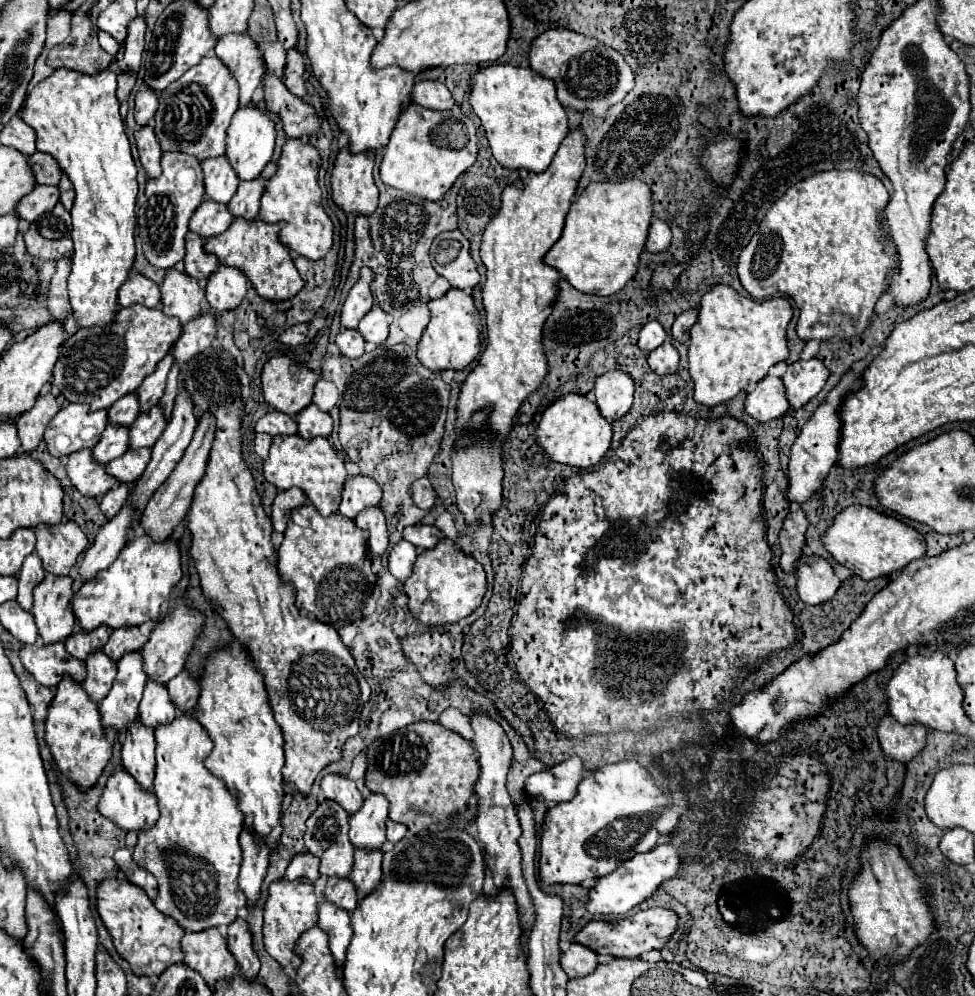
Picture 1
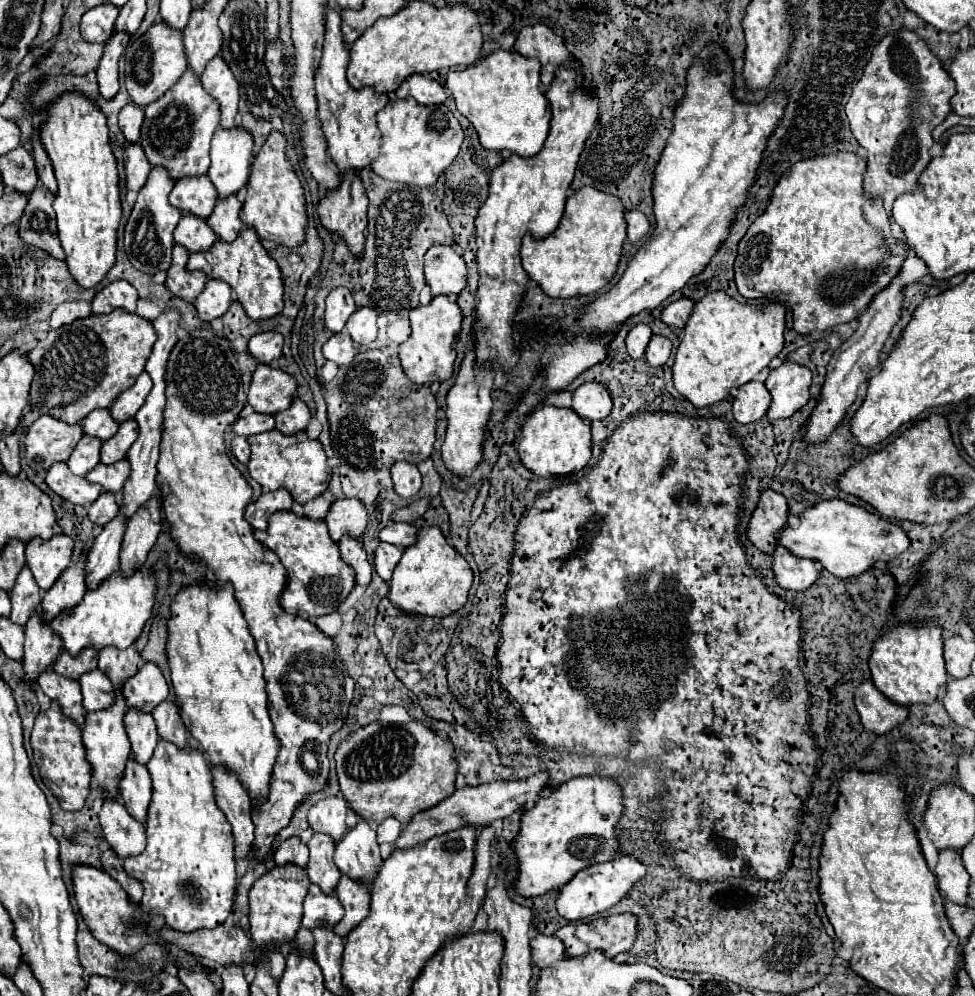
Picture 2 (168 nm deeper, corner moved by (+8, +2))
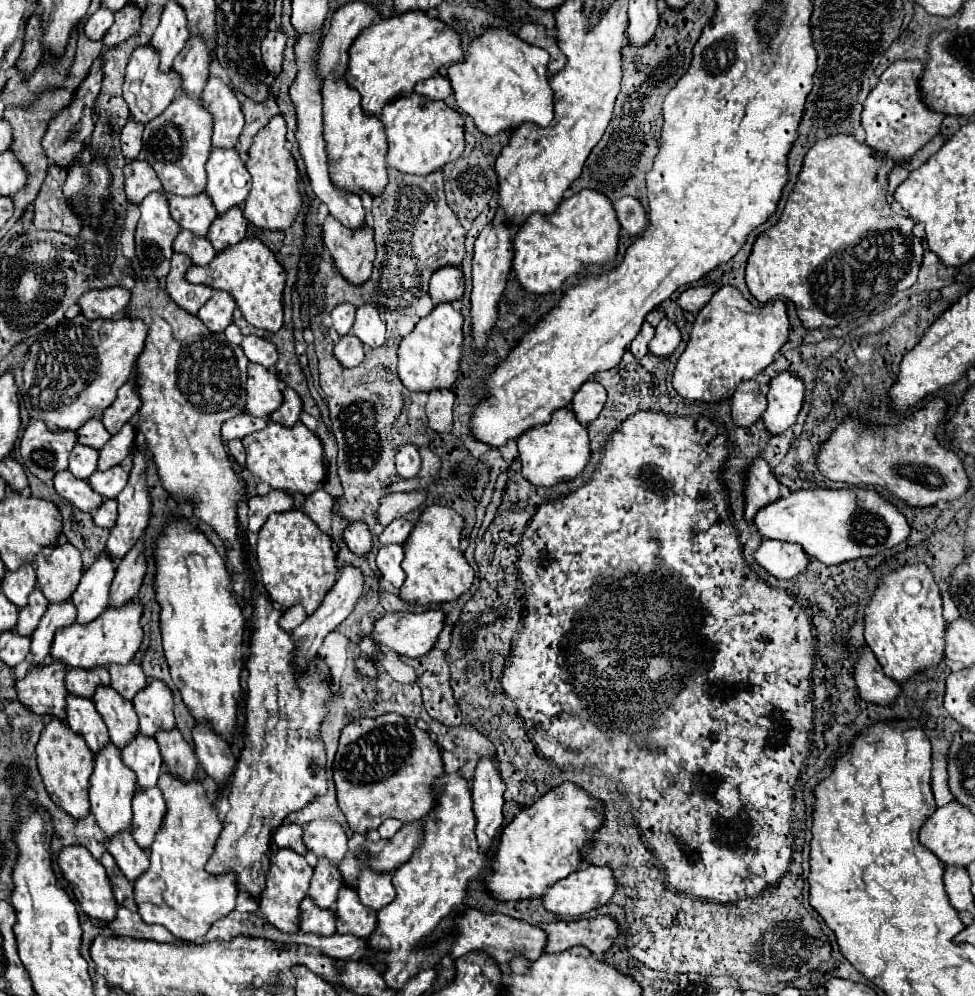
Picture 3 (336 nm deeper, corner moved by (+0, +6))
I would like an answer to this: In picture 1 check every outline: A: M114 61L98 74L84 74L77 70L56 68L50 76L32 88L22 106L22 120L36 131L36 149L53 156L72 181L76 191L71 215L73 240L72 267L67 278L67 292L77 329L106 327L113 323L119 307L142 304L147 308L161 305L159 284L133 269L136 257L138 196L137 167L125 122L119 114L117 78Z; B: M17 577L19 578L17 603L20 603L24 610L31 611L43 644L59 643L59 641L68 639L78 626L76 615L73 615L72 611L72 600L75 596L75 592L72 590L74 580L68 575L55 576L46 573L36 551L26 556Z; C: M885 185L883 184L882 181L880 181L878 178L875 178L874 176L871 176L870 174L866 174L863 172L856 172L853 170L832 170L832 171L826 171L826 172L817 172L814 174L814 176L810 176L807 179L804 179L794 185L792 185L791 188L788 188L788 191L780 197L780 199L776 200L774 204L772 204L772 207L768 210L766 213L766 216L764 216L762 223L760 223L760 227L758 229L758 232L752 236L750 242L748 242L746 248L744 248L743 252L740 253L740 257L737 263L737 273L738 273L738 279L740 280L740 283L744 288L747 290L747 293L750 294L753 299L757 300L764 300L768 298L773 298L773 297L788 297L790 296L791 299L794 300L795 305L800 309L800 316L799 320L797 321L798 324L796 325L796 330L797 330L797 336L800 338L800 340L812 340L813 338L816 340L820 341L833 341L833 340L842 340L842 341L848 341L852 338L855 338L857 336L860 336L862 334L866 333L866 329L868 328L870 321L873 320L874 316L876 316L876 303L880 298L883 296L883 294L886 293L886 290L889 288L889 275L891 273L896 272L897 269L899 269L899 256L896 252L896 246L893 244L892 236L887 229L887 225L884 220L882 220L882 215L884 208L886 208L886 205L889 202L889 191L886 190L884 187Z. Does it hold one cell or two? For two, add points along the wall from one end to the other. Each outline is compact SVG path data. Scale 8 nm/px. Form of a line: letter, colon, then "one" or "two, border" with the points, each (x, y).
A: two, border (133, 270), (127, 275), (117, 291), (117, 303), (120, 306)
B: two, border (47, 573), (33, 587), (31, 610)
C: one

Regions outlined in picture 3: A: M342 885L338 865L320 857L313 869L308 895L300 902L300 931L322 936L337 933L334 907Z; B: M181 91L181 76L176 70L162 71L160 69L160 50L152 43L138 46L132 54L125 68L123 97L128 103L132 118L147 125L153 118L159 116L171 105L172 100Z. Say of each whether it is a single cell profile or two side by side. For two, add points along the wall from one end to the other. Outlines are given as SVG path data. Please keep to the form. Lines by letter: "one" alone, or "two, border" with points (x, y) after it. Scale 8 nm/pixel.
A: two, border (307, 896), (321, 907), (333, 908)
B: one

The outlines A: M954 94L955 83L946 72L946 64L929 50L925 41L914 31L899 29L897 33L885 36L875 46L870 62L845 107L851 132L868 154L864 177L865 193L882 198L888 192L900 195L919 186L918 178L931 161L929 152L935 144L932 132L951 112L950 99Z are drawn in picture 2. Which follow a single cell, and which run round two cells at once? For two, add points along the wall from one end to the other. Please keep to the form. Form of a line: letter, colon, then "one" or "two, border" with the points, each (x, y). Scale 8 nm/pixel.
A: one

